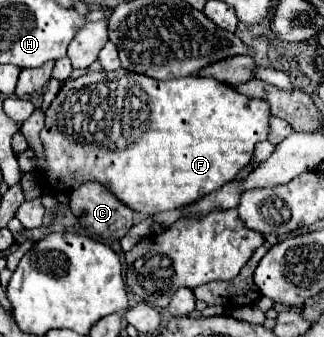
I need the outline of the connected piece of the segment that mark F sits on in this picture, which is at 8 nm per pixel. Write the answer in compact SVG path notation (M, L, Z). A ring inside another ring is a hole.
M115 70L115 72L89 72L81 78L75 80L67 80L57 98L53 100L53 104L47 108L45 112L45 128L41 130L41 142L45 146L45 158L47 158L47 166L49 170L45 172L45 184L49 186L49 190L59 190L59 192L71 192L75 188L79 188L83 182L95 180L101 182L103 186L107 186L109 190L113 190L113 194L117 198L121 198L127 206L131 206L131 210L141 212L141 214L155 214L155 212L163 212L163 210L175 210L181 206L187 206L207 194L211 194L213 190L221 188L223 184L231 182L237 172L241 168L245 168L253 156L253 148L259 140L267 140L269 136L269 104L265 100L259 98L247 98L245 94L237 92L235 88L217 82L215 78L201 78L201 76L185 76L185 78L173 78L167 82L159 82L153 78L147 78L143 74L135 74L135 72L127 72L127 70Z

